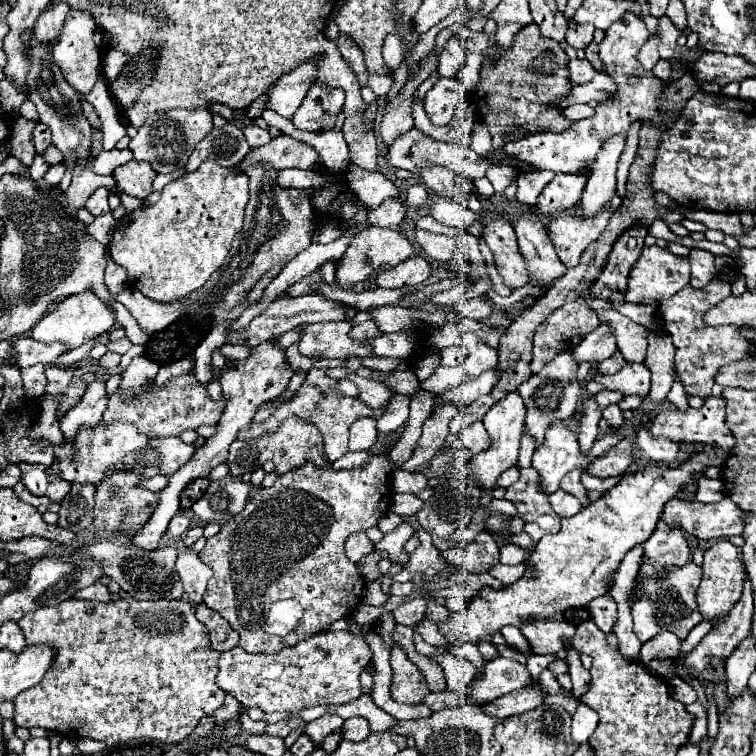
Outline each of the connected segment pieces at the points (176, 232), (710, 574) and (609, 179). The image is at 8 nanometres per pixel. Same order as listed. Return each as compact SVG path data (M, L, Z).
M204 161L196 171L166 185L158 203L140 207L120 219L112 241L108 243L110 257L128 271L130 287L160 303L176 301L180 297L186 297L186 293L200 289L210 279L210 275L222 265L226 249L232 245L234 239L234 227L242 227L246 203L248 177L234 169L224 169L214 161Z
M718 541L716 545L712 545L704 553L702 569L704 569L704 575L702 575L702 581L700 581L700 587L698 587L700 613L706 619L722 621L722 617L726 617L726 613L730 613L730 609L738 601L738 597L742 595L742 585L748 579L748 573L746 573L742 559L740 559L738 547L734 547L730 541Z
M624 133L614 135L602 143L602 147L590 167L588 183L582 193L582 201L580 201L580 213L584 217L592 217L594 213L598 213L598 209L606 207L608 201L614 197L616 165L624 151L624 143L626 143Z

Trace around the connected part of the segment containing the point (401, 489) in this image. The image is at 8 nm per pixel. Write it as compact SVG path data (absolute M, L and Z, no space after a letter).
M396 469L396 473L392 473L388 477L388 485L394 493L418 493L422 489L426 489L426 475L422 473L408 473L408 471L402 471L402 469Z

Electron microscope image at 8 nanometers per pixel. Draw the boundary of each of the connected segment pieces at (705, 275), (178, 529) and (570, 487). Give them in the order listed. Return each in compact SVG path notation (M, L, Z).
M692 249L690 251L690 265L692 265L692 275L690 275L690 285L696 289L706 287L714 277L716 277L716 267L714 267L714 255L708 251Z
M176 513L174 519L168 525L168 535L170 537L178 537L178 535L182 535L188 529L190 529L190 519L184 513Z
M574 469L574 471L566 473L566 477L562 477L562 481L560 481L560 487L562 487L566 493L578 497L578 501L582 503L582 507L588 505L586 489L582 489L582 483L580 483L580 469Z

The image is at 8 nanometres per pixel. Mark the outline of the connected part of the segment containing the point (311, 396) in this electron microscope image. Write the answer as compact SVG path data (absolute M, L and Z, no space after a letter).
M312 369L302 387L296 391L296 397L288 403L284 403L282 407L278 407L268 419L264 419L262 423L250 423L248 427L244 427L240 433L238 433L238 439L254 439L254 437L260 437L260 435L266 435L266 433L272 433L278 429L278 425L290 417L290 415L298 415L298 417L304 417L308 421L312 421L323 436L324 443L324 457L328 463L334 463L338 457L342 457L346 451L348 451L348 429L354 421L362 419L362 417L374 417L374 419L380 419L386 411L386 407L368 407L364 405L358 397L346 397L344 393L340 393L338 389L338 381L328 377L326 375L328 369Z

